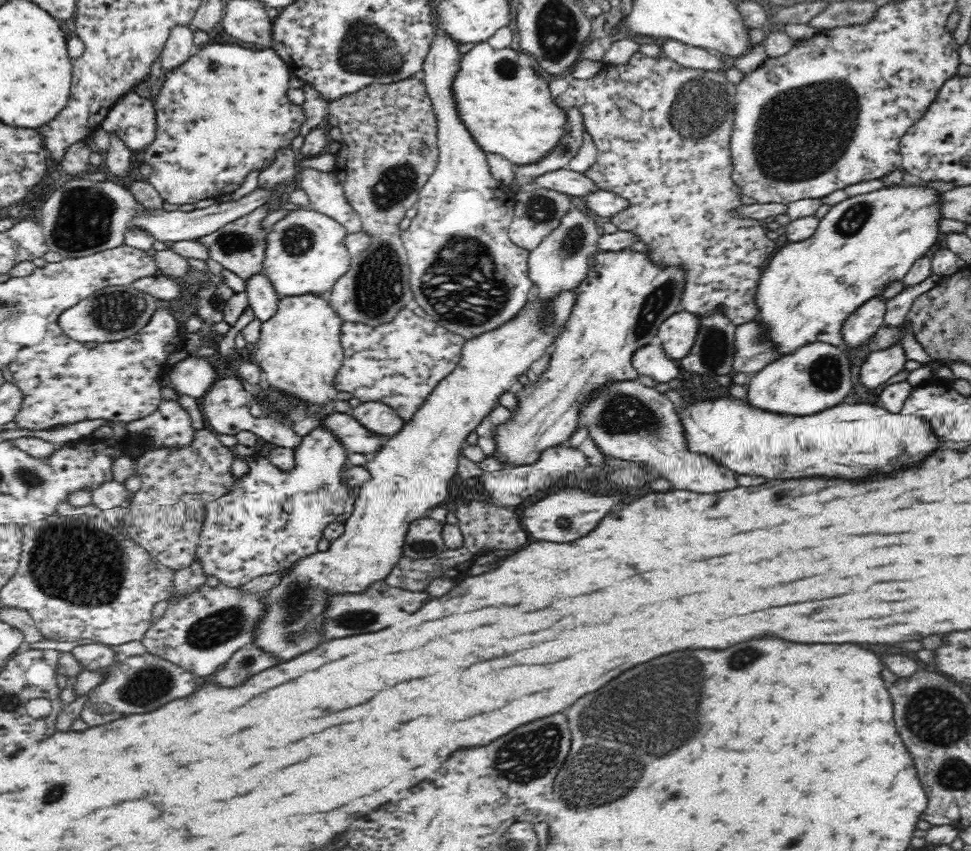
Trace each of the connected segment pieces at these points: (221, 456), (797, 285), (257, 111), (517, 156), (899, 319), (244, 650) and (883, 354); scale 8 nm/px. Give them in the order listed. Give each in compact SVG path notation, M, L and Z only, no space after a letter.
M203 428L196 430L192 444L188 444L186 448L152 448L141 453L136 460L137 474L142 483L140 490L137 490L126 504L128 513L123 517L121 529L165 567L174 571L188 568L195 561L198 550L200 528L204 524L204 504L224 496L234 488L236 477L234 473L230 473L230 466L237 461L234 452L220 442L218 435Z
M892 185L879 188L878 190L867 192L861 195L847 198L834 206L831 206L827 214L819 220L818 228L811 237L806 240L800 240L800 242L788 242L782 247L769 261L766 266L764 273L760 277L759 288L757 289L756 305L758 305L758 316L756 316L756 322L759 322L761 326L766 327L766 333L770 337L770 341L776 345L776 351L780 353L780 356L787 355L788 353L794 352L797 348L810 343L828 343L832 346L839 346L845 348L845 344L841 335L841 328L846 322L847 318L857 309L868 302L868 300L874 298L874 296L880 296L885 292L885 289L893 284L892 282L898 282L903 280L907 276L907 273L913 268L913 265L922 259L922 256L926 256L936 240L938 240L938 222L944 218L942 215L942 205L940 205L940 193L934 188L926 187L926 185Z
M212 43L200 48L196 54L192 55L182 66L172 68L170 72L164 74L162 88L154 102L157 122L155 139L152 141L152 144L148 144L144 149L143 155L144 162L150 164L153 170L147 179L148 182L160 193L164 202L169 202L170 204L194 204L198 200L204 200L204 198L216 199L224 194L231 194L235 190L238 190L250 172L254 172L254 170L266 170L274 162L276 152L280 148L291 146L292 138L300 135L300 126L306 120L302 105L292 103L287 97L286 92L289 89L291 72L284 63L284 60L278 57L273 47L252 50L229 43Z
M487 41L475 44L470 51L463 54L452 89L454 99L458 101L461 123L481 150L485 153L500 154L515 165L525 165L534 164L544 158L560 142L567 131L567 116L563 108L558 108L552 102L546 82L538 76L534 68L520 66L518 60L519 53L510 47L492 48Z
M933 273L924 282L920 282L920 285L904 289L903 292L887 299L884 325L888 328L900 327L905 322L906 314L908 314L914 300L920 294L924 294L935 288L938 282L940 282L940 276Z
M256 645L244 646L233 653L220 672L216 672L214 682L220 686L236 686L248 680L256 670L262 672L274 664L278 664L278 660L272 654L260 650Z
M892 343L888 348L871 352L862 364L859 379L868 389L876 389L894 374L904 369L907 361L902 343Z

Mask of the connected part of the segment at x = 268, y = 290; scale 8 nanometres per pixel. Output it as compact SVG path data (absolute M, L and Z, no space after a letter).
M263 273L252 276L252 279L245 281L245 283L245 294L249 307L254 311L255 318L261 320L262 323L267 322L276 314L280 297Z

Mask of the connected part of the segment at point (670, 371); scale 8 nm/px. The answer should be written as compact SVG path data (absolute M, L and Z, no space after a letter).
M648 344L632 354L632 365L642 374L652 378L654 382L670 382L678 378L680 368L664 352L662 347Z

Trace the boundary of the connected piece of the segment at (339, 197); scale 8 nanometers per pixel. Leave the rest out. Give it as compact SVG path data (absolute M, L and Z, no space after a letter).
M305 166L299 171L297 186L308 195L310 208L337 220L347 234L362 231L360 215L348 204L340 177L334 172L318 171Z

